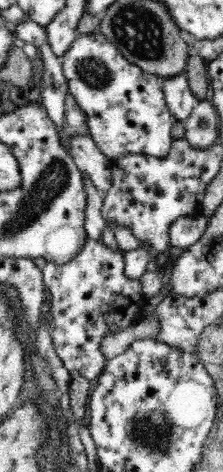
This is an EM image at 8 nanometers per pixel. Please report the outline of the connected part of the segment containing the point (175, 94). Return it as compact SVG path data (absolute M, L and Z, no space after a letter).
M179 71L175 75L167 75L162 88L169 109L176 119L184 121L185 117L189 117L193 107L199 103L200 98L191 89L189 78L184 71Z

